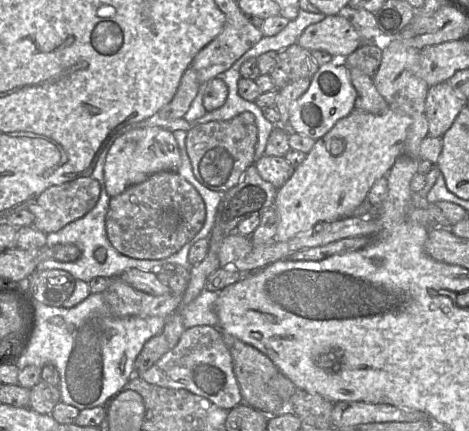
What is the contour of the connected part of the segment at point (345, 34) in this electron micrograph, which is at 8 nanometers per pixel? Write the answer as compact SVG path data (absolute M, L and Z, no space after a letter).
M329 15L309 25L297 44L309 51L325 51L335 59L345 59L362 45L362 41L358 31L345 17Z

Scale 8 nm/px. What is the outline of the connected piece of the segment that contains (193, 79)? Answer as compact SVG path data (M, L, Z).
M188 67L181 77L179 87L172 100L157 113L166 120L177 120L185 116L200 89L196 72Z

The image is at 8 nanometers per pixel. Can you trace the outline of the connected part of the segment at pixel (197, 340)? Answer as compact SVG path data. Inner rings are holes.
M214 326L186 329L173 349L166 352L148 370L136 372L135 375L160 387L186 389L225 410L231 410L243 402L234 373L233 358L224 343L222 330Z

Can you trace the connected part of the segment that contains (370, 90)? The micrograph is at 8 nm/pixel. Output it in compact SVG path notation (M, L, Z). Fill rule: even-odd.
M355 68L349 69L351 82L357 91L355 109L371 114L386 113L390 107L378 92L374 84L374 77L370 77Z

